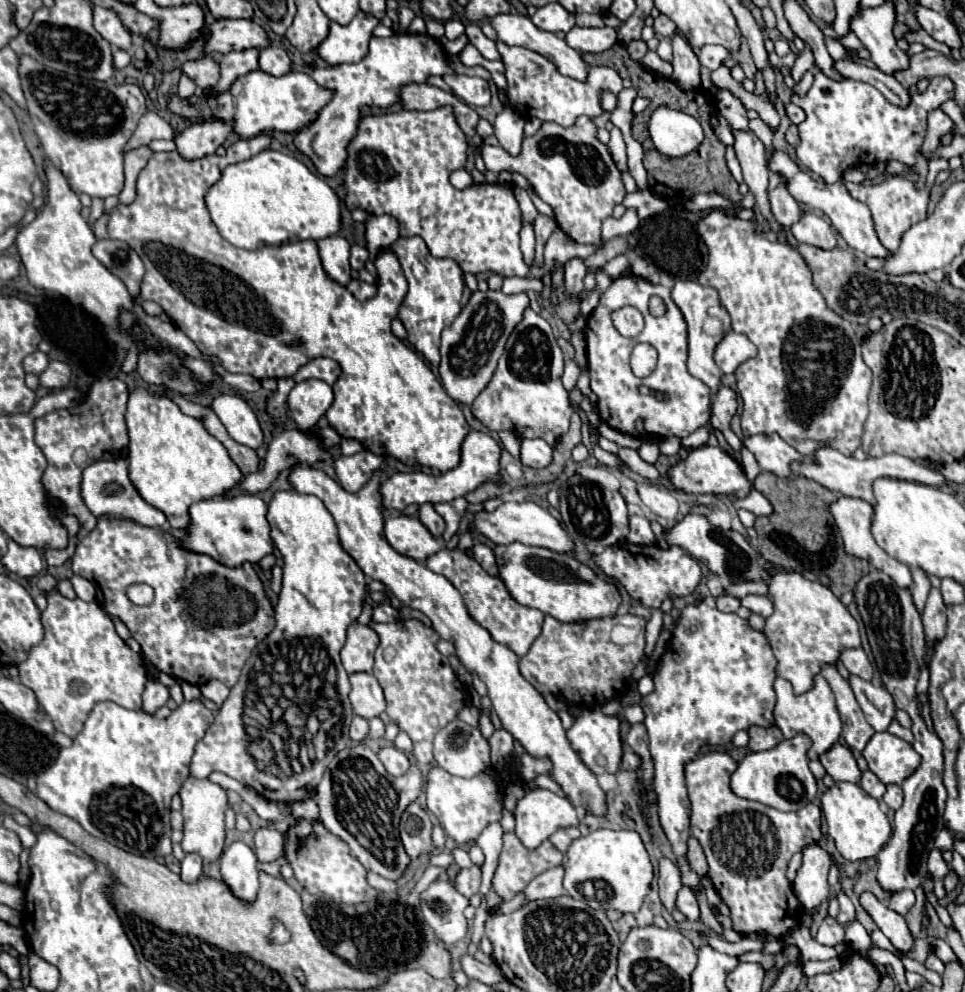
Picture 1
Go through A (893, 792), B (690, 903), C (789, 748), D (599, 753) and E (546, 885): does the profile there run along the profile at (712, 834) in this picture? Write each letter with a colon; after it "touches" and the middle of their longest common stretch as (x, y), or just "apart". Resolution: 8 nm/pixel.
A: apart
B: apart
C: touches (760, 801)
D: apart
E: apart

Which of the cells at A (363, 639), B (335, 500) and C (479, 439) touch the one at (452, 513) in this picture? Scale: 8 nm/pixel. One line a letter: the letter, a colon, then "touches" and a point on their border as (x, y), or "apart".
A: apart
B: apart
C: touches (445, 501)

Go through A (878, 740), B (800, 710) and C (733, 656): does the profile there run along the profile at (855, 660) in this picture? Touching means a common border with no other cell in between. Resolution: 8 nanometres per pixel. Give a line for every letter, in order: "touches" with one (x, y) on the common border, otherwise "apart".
A: apart
B: apart
C: apart

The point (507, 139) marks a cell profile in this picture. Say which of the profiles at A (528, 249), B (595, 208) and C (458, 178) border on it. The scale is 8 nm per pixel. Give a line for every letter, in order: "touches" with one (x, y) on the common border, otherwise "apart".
A: apart
B: touches (511, 153)
C: apart

